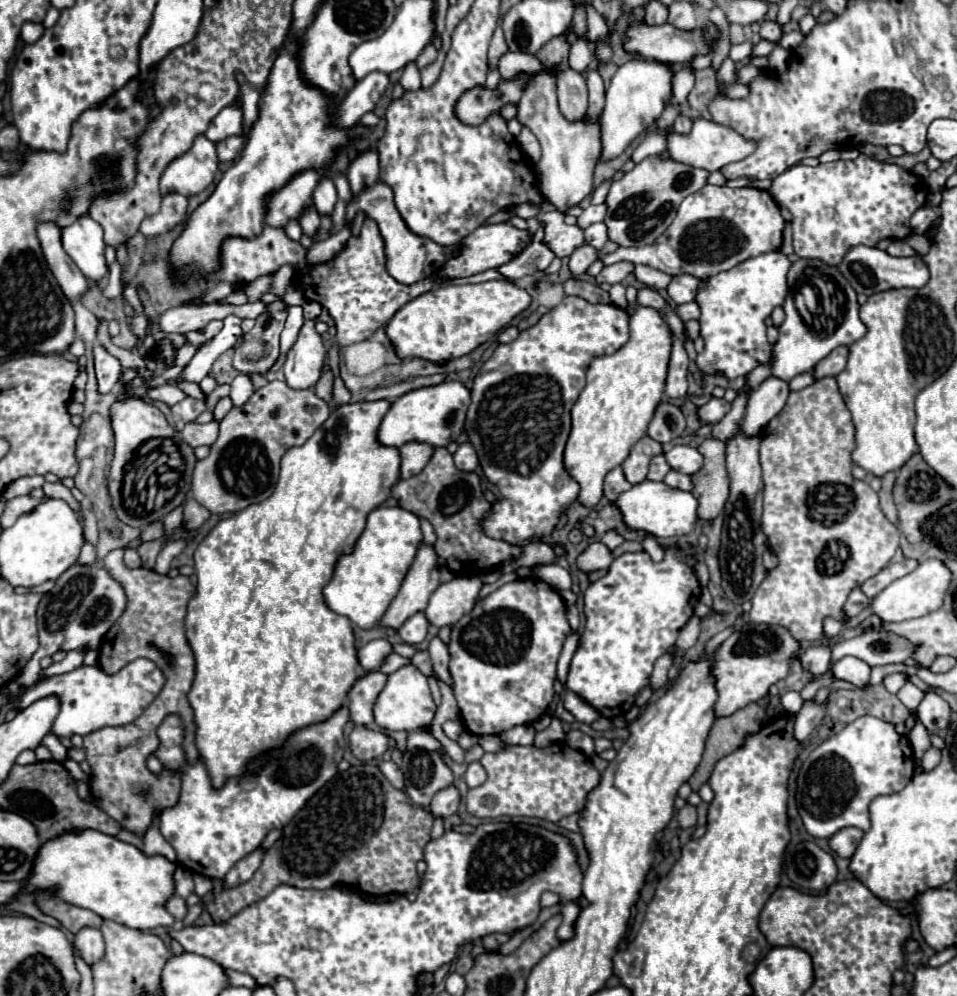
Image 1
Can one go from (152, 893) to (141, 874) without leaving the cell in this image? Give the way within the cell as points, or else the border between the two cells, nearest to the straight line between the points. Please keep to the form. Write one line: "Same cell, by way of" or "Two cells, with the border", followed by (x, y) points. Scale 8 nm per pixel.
Same cell, by way of (142, 885)

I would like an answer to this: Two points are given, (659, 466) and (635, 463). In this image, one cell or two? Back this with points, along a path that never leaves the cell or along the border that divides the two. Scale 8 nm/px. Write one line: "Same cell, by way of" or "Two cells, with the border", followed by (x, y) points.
Two cells, with the border (646, 480), (651, 459), (653, 459), (655, 455), (660, 455), (663, 452)

